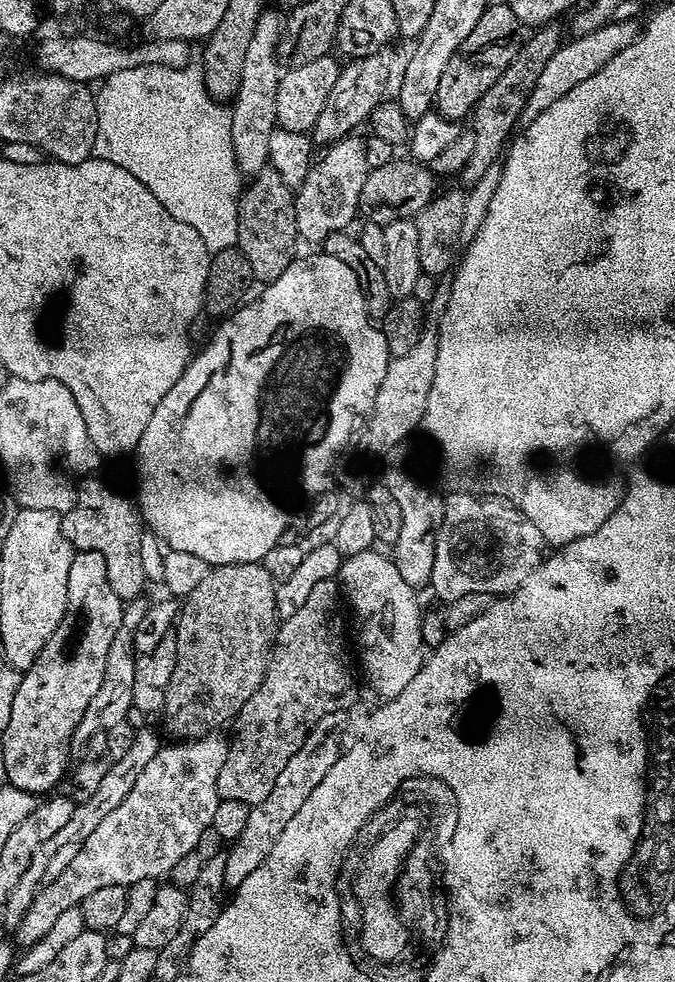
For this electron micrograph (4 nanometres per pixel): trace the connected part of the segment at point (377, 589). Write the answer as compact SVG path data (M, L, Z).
M375 550L347 557L341 563L338 580L351 619L352 616L356 619L354 644L360 647L358 672L362 677L358 684L358 696L369 704L369 709L375 710L386 702L394 702L394 698L410 686L414 674L418 674L424 665L426 649L420 625L422 607L416 601L418 592L406 586L391 558Z

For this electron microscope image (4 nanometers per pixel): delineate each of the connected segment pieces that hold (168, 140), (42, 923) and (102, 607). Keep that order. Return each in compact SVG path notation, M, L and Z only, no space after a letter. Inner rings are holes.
M147 64L134 68L140 76L110 74L102 81L108 86L108 148L104 148L104 132L100 132L100 136L94 134L95 159L108 156L106 162L116 160L114 166L124 164L122 170L134 174L178 222L186 222L186 226L198 230L198 238L206 242L209 253L236 247L242 175L231 145L229 109L208 93L199 67L167 68Z
M220 734L200 736L197 740L168 743L165 743L147 763L130 794L126 795L106 818L103 818L101 824L95 828L94 834L86 838L86 846L78 850L78 854L70 861L70 866L66 866L66 870L62 870L62 874L58 874L58 878L54 878L54 882L50 882L50 886L46 886L46 890L42 890L42 894L34 898L34 902L30 902L26 914L14 932L17 940L15 943L17 945L20 943L21 949L34 946L34 942L38 942L42 934L49 932L50 926L54 926L54 921L65 910L80 907L83 900L90 898L90 894L102 890L102 886L128 888L143 880L159 881L169 875L176 862L181 861L186 854L196 851L202 830L212 826L214 810L218 810L220 805L218 774L222 774L222 766L226 766L230 744L227 739L223 740Z
M80 550L73 555L70 578L66 578L66 598L68 608L64 611L58 630L50 634L38 658L20 677L18 694L14 694L14 706L10 706L10 722L6 722L6 730L2 733L7 783L18 790L37 794L48 794L59 789L56 787L60 779L63 776L65 779L69 771L68 751L74 748L72 736L82 714L86 714L86 706L90 706L90 698L94 698L94 694L98 694L98 686L102 686L102 678L106 674L106 653L110 651L110 642L114 642L114 634L118 634L124 613L125 601L114 594L110 578L106 578L106 558L102 558L98 550Z

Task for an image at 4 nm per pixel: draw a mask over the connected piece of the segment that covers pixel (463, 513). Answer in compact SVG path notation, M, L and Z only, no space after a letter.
M459 490L449 493L444 496L444 513L436 532L431 591L436 591L440 602L457 600L466 594L478 594L481 598L511 594L530 578L546 555L538 526L515 504L499 496Z

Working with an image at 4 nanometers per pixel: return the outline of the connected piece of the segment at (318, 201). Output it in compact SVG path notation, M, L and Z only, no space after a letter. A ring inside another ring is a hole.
M359 135L343 136L338 142L327 145L323 149L324 157L317 159L306 178L295 189L296 197L296 234L301 241L309 240L312 246L323 245L324 240L330 234L342 232L346 222L350 222L359 213L359 195L366 183L370 171L368 165L368 144L359 140Z

